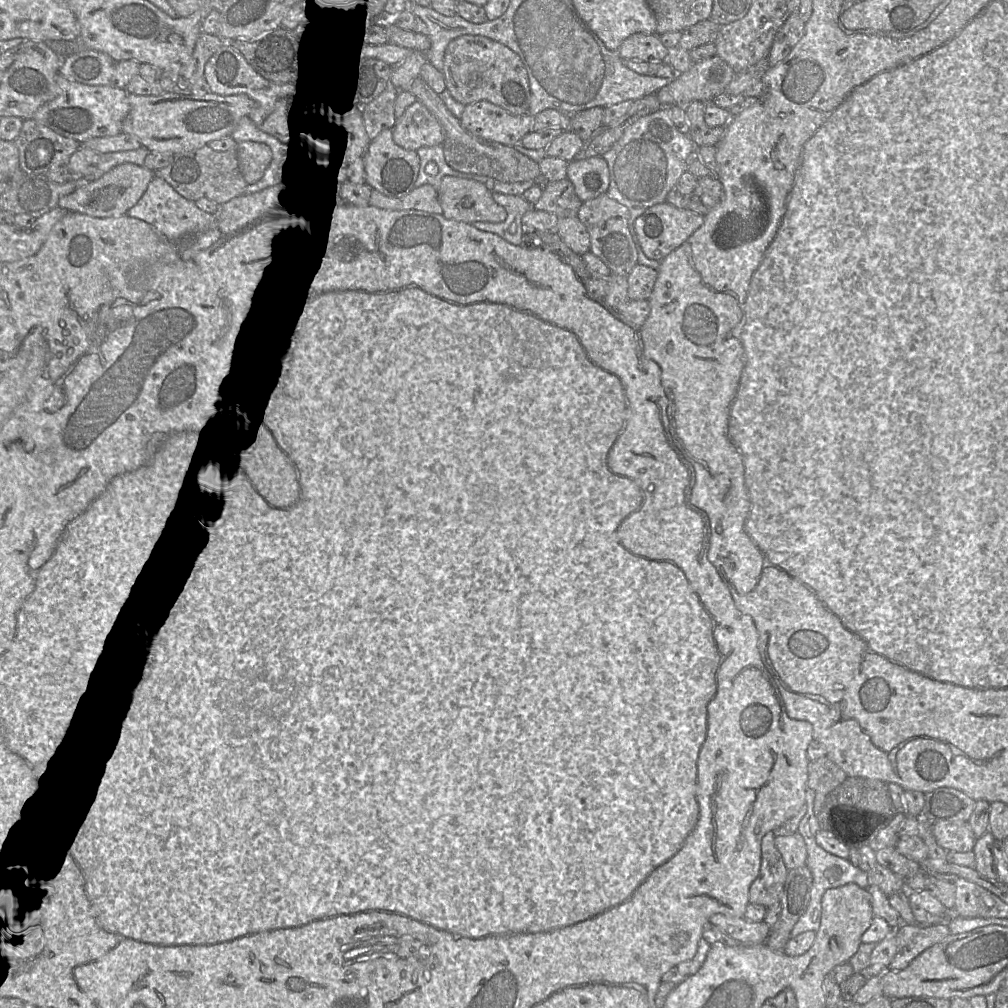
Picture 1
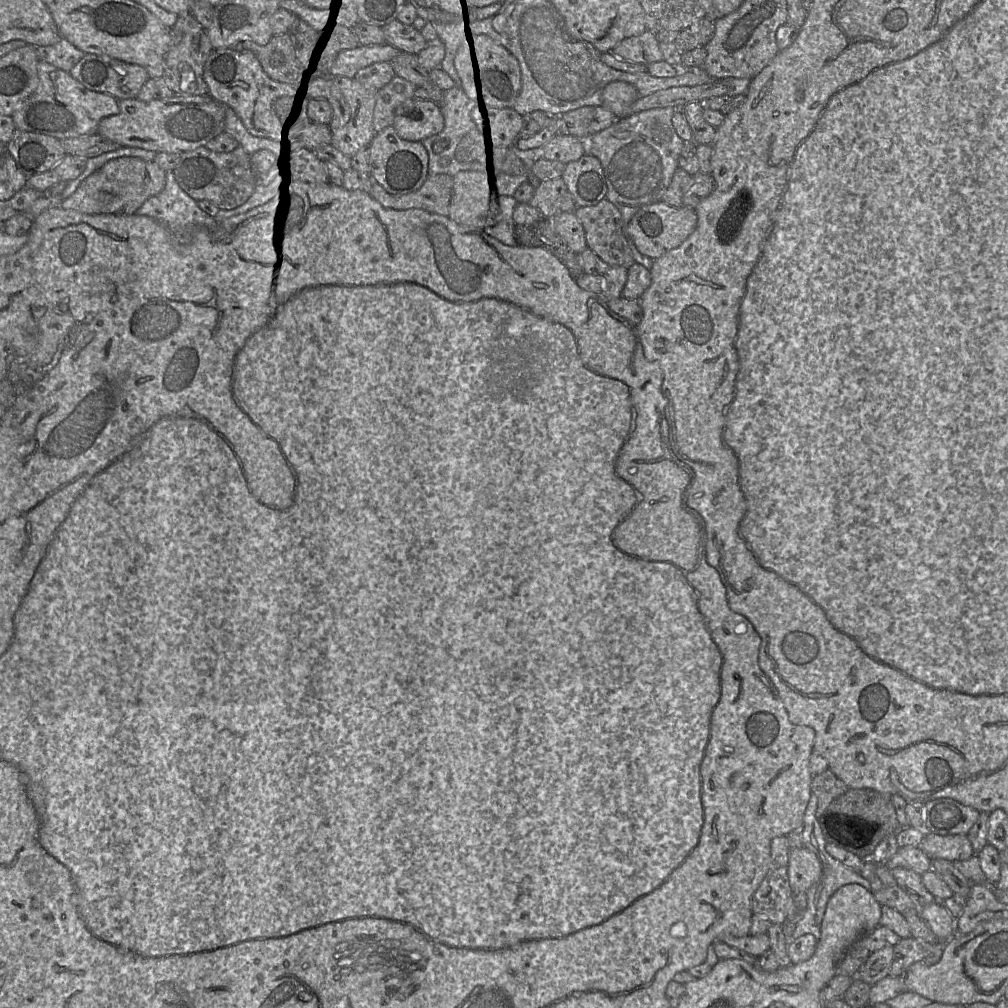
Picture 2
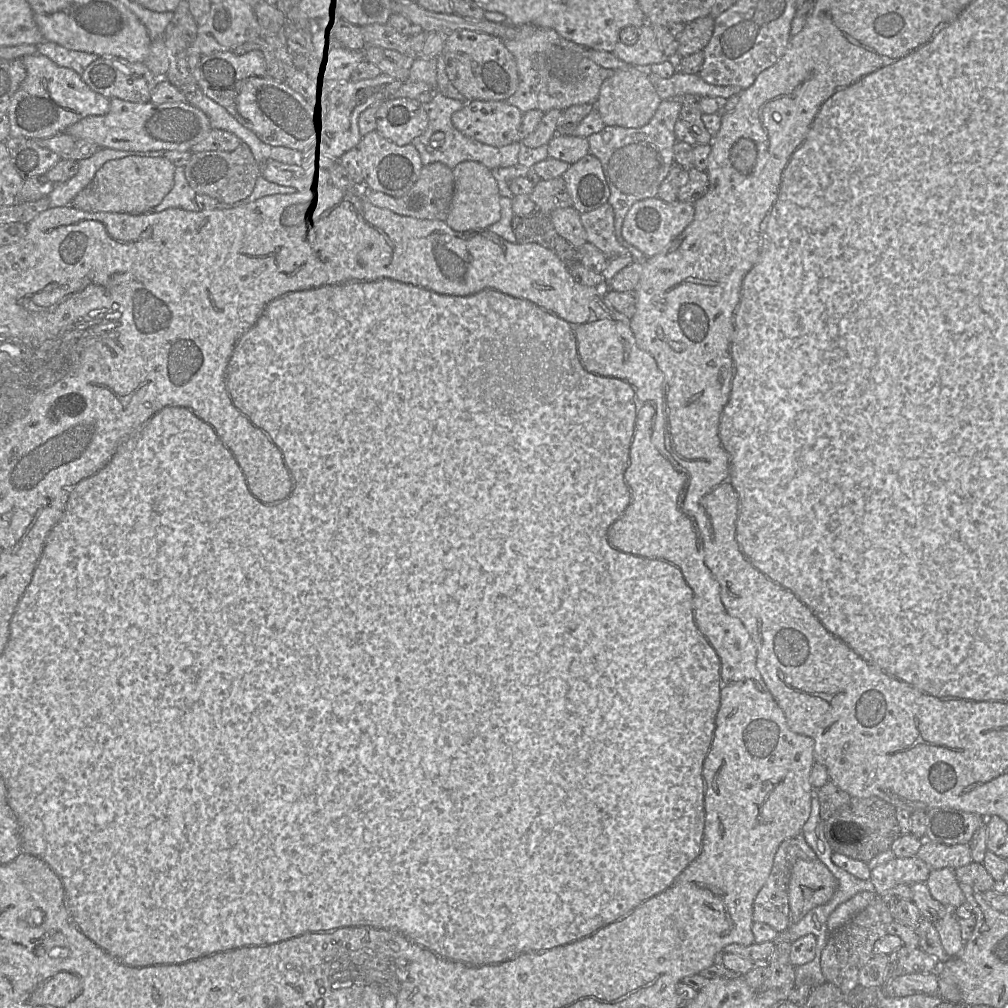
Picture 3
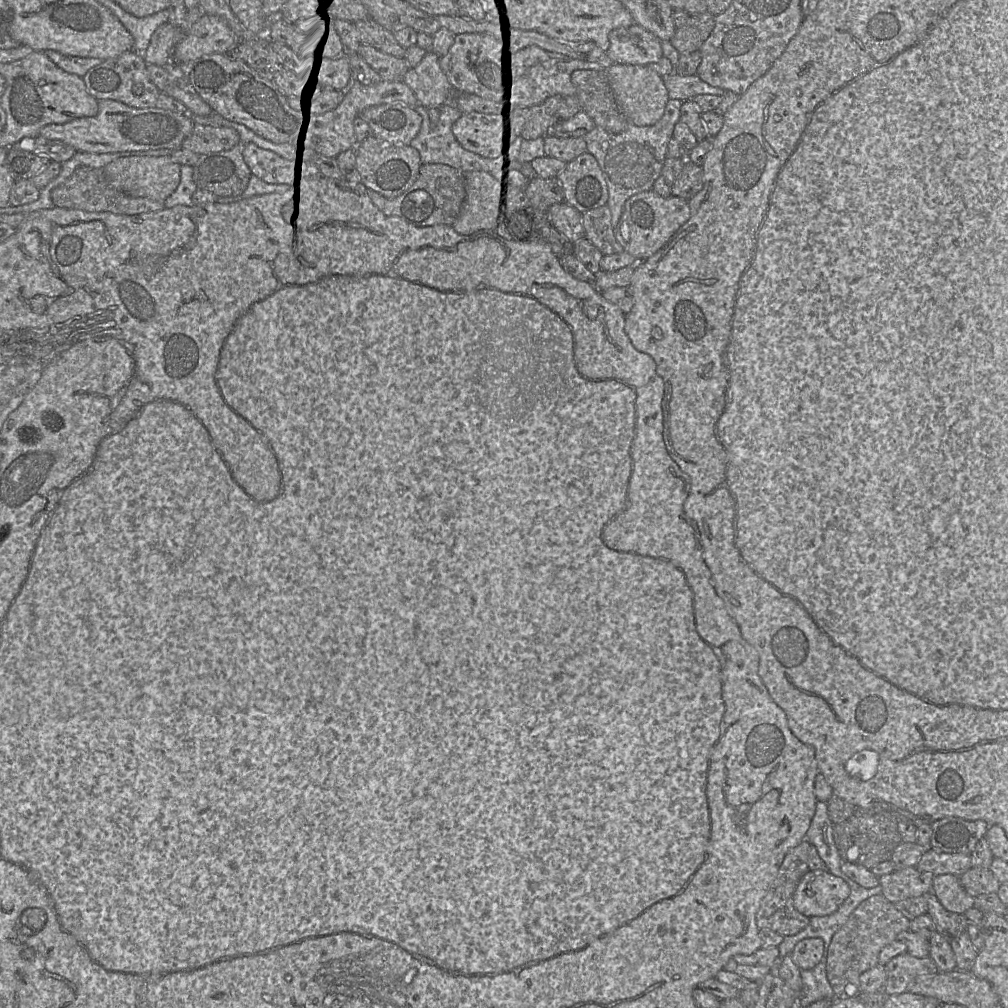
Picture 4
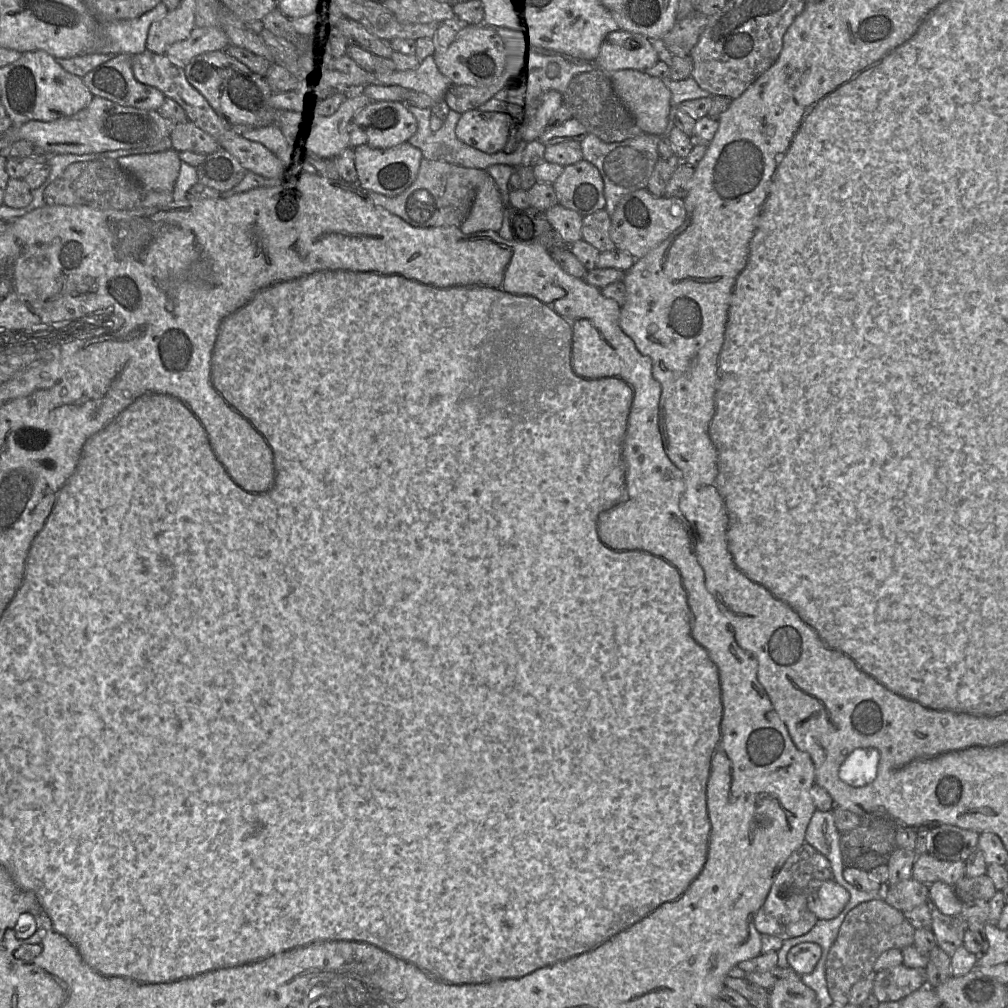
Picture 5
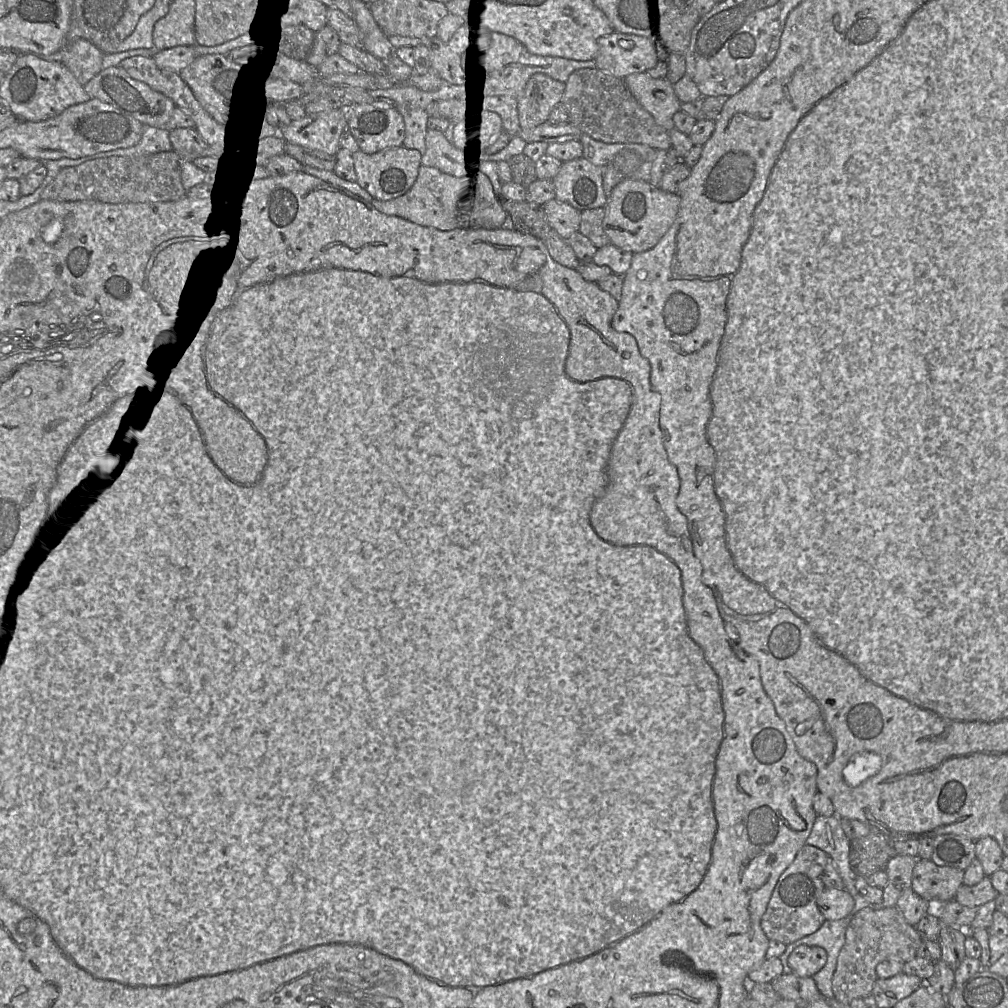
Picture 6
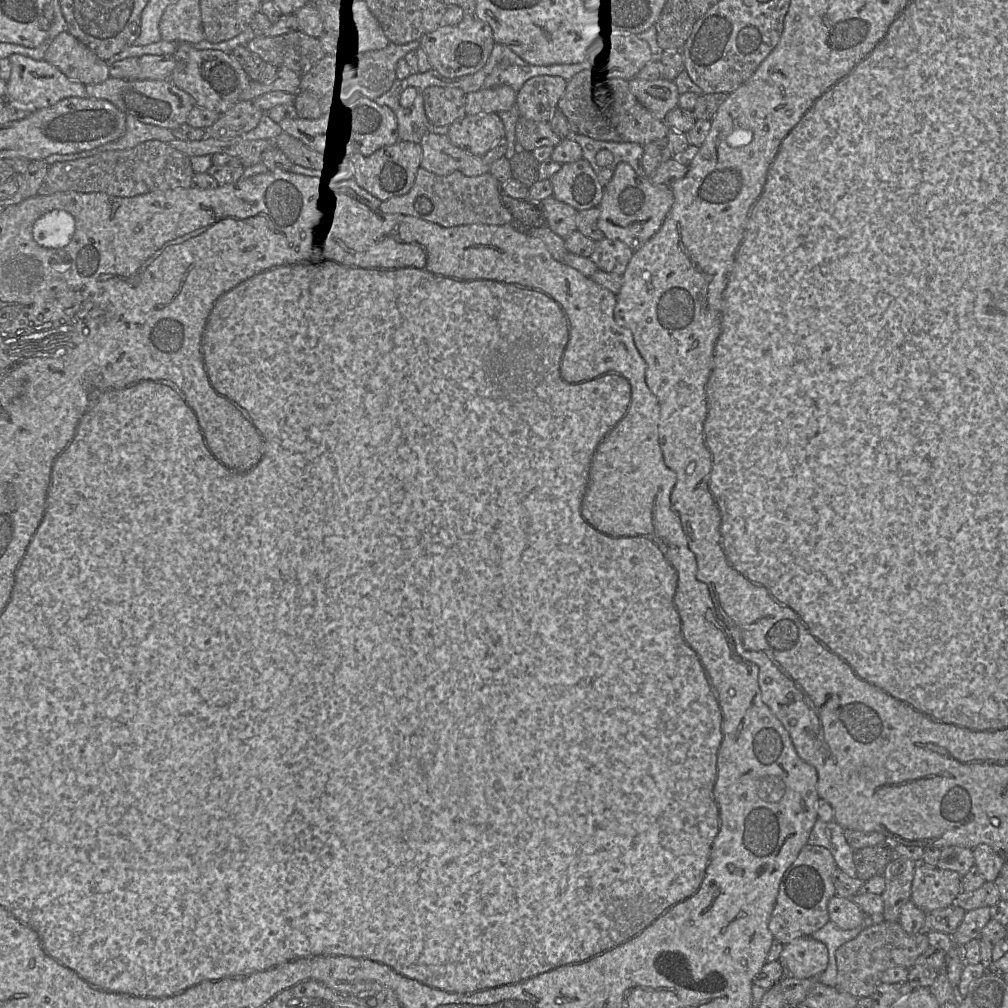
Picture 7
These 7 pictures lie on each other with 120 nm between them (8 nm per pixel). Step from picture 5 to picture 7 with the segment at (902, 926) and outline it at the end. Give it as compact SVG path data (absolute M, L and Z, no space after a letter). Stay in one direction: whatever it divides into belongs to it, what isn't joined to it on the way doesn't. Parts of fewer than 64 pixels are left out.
M883 921L863 929L856 938L836 951L836 988L856 998L870 997L881 982L884 971L893 967L910 969L930 946L926 932L907 933L899 922Z

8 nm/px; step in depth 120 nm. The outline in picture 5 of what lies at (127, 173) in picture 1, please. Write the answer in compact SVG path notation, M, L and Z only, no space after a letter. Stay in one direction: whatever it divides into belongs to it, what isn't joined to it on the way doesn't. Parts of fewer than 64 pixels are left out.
M169 149L151 154L124 156L118 158L117 162L145 188L173 192L182 161L177 151Z

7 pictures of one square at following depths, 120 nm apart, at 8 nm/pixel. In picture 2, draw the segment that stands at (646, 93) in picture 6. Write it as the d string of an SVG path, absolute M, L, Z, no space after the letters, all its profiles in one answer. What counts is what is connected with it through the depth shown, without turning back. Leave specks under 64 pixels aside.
M624 81L608 83L602 92L602 106L609 109L617 119L631 114L632 104L640 98L636 88Z

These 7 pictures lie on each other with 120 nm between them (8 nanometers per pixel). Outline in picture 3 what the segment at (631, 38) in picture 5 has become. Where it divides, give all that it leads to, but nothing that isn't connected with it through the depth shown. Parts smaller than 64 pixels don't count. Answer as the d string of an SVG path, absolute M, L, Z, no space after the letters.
M645 23L639 29L640 35L634 44L626 45L619 39L612 53L626 64L643 69L667 59L657 42L652 26Z

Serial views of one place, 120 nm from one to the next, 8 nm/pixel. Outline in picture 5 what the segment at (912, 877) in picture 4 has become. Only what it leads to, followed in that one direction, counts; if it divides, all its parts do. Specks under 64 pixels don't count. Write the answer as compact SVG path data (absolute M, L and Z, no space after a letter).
M913 878L895 885L884 885L883 899L901 912L929 902L929 886Z

